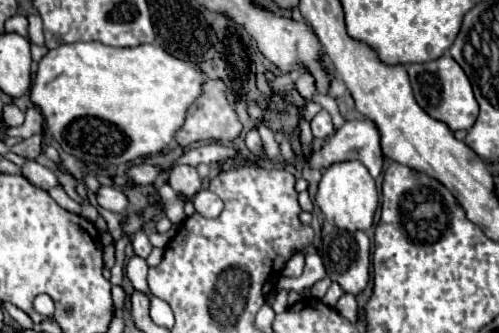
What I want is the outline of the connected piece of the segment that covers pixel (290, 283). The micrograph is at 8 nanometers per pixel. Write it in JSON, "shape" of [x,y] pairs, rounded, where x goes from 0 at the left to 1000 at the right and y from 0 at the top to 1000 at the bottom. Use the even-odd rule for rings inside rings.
{"shape":[[[615,757],[611,763],[611,817],[599,835],[563,835],[555,865],[567,871],[591,871],[603,877],[611,865],[623,865],[631,847],[639,847],[643,835],[651,835],[651,799],[647,781],[639,775],[639,763],[631,757]]]}

